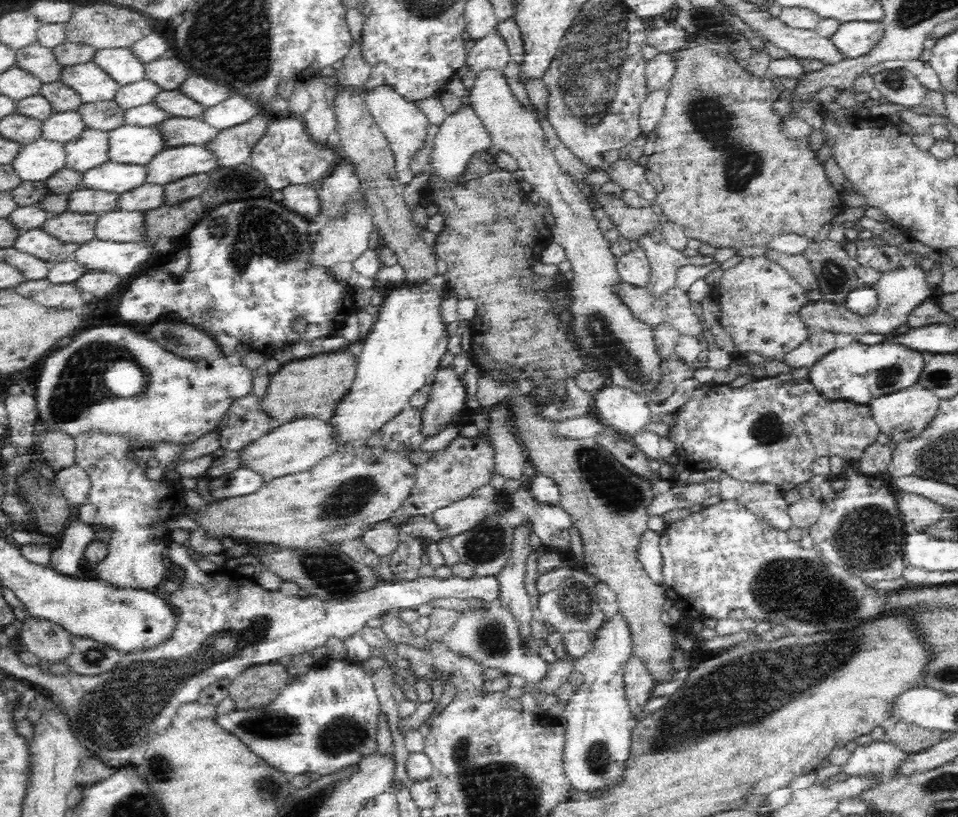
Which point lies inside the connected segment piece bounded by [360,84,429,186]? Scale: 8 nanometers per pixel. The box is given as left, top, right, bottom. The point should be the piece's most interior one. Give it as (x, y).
(405, 126)

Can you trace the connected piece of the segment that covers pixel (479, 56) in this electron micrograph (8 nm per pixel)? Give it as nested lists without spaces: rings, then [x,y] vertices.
[[[495,29],[482,39],[476,40],[474,48],[467,50],[466,64],[469,71],[482,72],[483,69],[502,69],[512,61],[510,50],[500,32]]]

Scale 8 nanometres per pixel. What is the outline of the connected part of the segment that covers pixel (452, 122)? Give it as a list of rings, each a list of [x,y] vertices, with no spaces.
[[[461,104],[455,111],[448,113],[439,128],[430,154],[431,175],[438,175],[442,179],[453,179],[463,171],[465,164],[475,152],[491,150],[491,137],[472,105]]]

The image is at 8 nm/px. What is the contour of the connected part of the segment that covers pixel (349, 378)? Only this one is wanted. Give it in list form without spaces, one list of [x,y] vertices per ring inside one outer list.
[[[349,345],[338,351],[320,351],[305,359],[288,361],[271,374],[266,395],[260,400],[262,409],[274,417],[277,425],[302,417],[330,420],[352,388],[357,368],[358,358]]]

